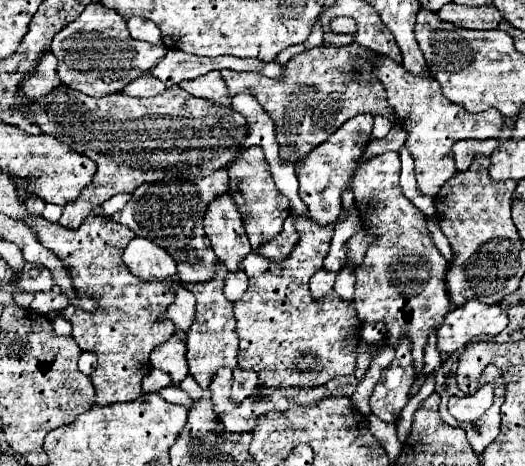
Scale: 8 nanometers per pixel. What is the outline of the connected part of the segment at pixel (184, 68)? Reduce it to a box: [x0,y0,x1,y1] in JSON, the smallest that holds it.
[150,49,284,87]

